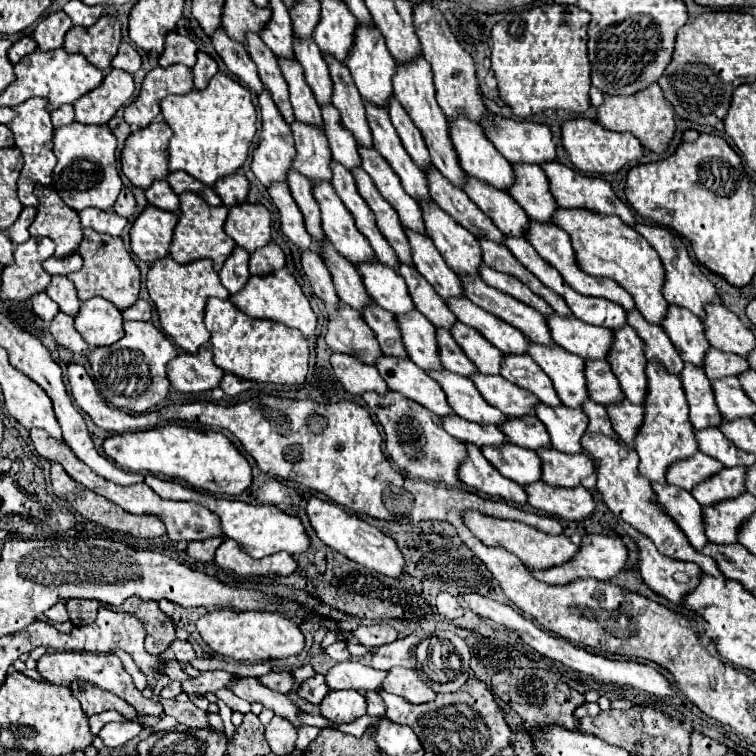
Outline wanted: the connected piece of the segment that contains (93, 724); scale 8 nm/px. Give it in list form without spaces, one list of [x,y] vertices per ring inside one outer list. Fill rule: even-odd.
[[[114,710],[104,711],[89,717],[90,731],[94,736],[97,736],[100,729],[102,729],[107,723],[115,721],[122,722],[125,720],[127,719],[124,716]]]

